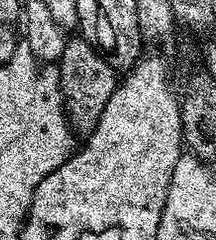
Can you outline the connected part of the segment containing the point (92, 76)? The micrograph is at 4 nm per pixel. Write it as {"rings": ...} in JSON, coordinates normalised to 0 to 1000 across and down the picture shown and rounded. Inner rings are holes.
{"rings":[[[333,146],[315,154],[306,196],[269,246],[269,300],[278,375],[296,400],[296,467],[315,479],[319,525],[356,558],[431,554],[472,496],[509,396],[528,396],[546,367],[542,292],[514,250],[444,192],[421,188],[384,146]]]}

